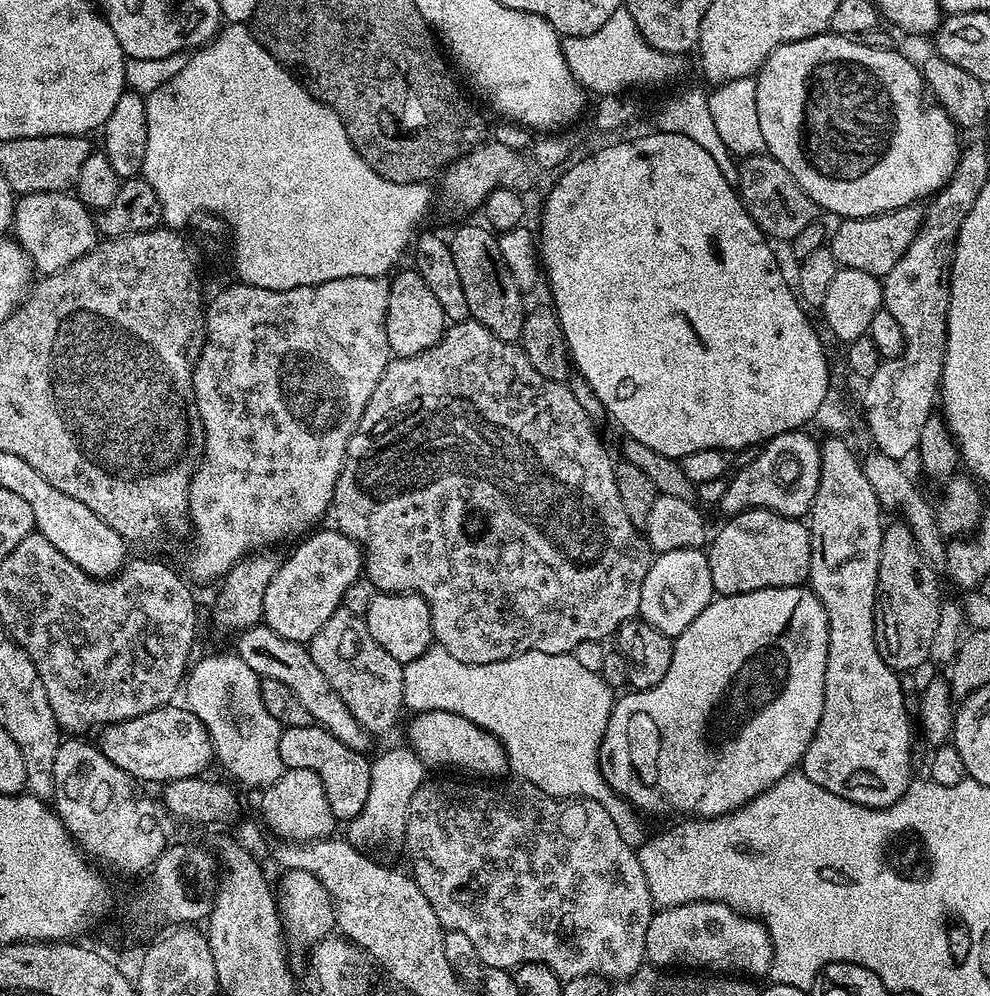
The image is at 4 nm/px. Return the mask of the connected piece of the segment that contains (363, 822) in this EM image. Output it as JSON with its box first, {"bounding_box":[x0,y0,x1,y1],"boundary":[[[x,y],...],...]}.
{"bounding_box":[346,746,426,847],"boundary":[[[407,746],[392,748],[372,760],[370,789],[366,805],[355,819],[349,821],[346,838],[356,847],[365,847],[365,842],[403,839],[405,822],[408,821],[410,798],[418,786],[425,783],[426,766],[417,758],[416,753]]]}

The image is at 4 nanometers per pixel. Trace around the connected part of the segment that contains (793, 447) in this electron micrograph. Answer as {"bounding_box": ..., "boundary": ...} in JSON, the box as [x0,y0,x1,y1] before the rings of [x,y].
{"bounding_box":[718,430,820,518],"boundary":[[[797,430],[778,434],[772,440],[767,441],[759,449],[760,452],[745,468],[736,472],[736,477],[731,477],[726,486],[726,494],[721,498],[718,508],[725,512],[725,517],[731,518],[738,512],[746,512],[750,508],[764,508],[767,512],[776,512],[780,516],[804,518],[811,513],[814,494],[818,490],[818,478],[820,477],[820,444],[812,441],[807,436],[807,431]]]}

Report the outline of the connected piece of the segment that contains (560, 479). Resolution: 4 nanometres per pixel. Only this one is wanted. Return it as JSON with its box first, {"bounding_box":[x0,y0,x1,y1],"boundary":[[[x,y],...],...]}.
{"bounding_box":[330,318,654,664],"boundary":[[[471,318],[453,323],[445,331],[444,337],[430,350],[413,356],[397,356],[389,359],[378,386],[374,386],[374,394],[370,394],[370,402],[366,402],[366,410],[362,414],[360,425],[356,428],[356,433],[352,435],[352,440],[348,444],[348,456],[344,459],[344,469],[340,471],[340,477],[332,495],[330,516],[331,519],[336,519],[335,531],[350,537],[351,540],[355,540],[359,544],[362,553],[363,575],[370,582],[374,582],[377,593],[414,592],[426,601],[430,606],[432,635],[435,643],[439,647],[445,648],[454,658],[458,658],[458,662],[489,664],[490,662],[498,662],[511,656],[517,656],[523,652],[570,654],[578,646],[578,642],[586,642],[587,640],[607,641],[608,635],[609,639],[613,634],[620,631],[620,627],[627,620],[633,619],[639,613],[642,582],[646,578],[648,567],[652,565],[654,553],[648,547],[648,541],[642,535],[641,529],[635,528],[622,508],[622,499],[619,497],[618,487],[615,486],[614,460],[608,457],[608,452],[604,449],[604,444],[600,441],[592,424],[594,424],[593,417],[588,416],[586,410],[582,410],[582,406],[578,406],[578,398],[574,398],[574,394],[568,389],[567,383],[542,378],[542,374],[538,374],[538,370],[534,370],[534,366],[530,366],[530,358],[526,358],[526,354],[519,343],[509,342],[490,334],[490,330],[486,330],[486,326],[482,326],[477,320]]]}

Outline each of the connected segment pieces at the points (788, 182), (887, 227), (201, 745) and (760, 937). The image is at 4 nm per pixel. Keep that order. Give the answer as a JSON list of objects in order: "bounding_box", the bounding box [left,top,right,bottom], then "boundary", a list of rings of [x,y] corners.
[{"bounding_box":[734,154,817,242],"boundary":[[[759,154],[743,157],[736,170],[734,187],[740,193],[740,200],[744,203],[744,208],[750,214],[752,221],[760,227],[765,236],[773,241],[791,242],[798,234],[802,234],[802,230],[806,230],[806,226],[817,223],[816,203],[806,195],[802,186],[798,186],[798,182],[794,182],[790,170],[786,170],[786,166],[782,166],[782,162],[778,162],[773,156]]]},{"bounding_box":[830,202,925,278],"boundary":[[[917,202],[907,204],[898,210],[883,212],[877,216],[859,216],[853,220],[841,219],[836,229],[830,232],[830,247],[837,265],[850,270],[866,270],[866,274],[883,278],[906,254],[918,226],[924,221],[925,205]]]},{"bounding_box":[98,702,214,786],"boundary":[[[176,702],[150,710],[138,718],[105,724],[99,729],[98,736],[101,754],[114,762],[118,770],[140,782],[153,780],[157,786],[170,780],[207,773],[208,763],[213,763],[214,760],[212,742],[206,726],[189,708]]]},{"bounding_box":[644,900,774,978],"boundary":[[[695,900],[689,904],[653,911],[650,926],[646,926],[644,955],[653,965],[665,970],[679,966],[684,970],[715,970],[720,974],[727,972],[743,974],[748,978],[766,976],[774,963],[772,936],[768,933],[768,929],[755,916],[735,912],[729,904],[720,904],[716,900]]]}]

